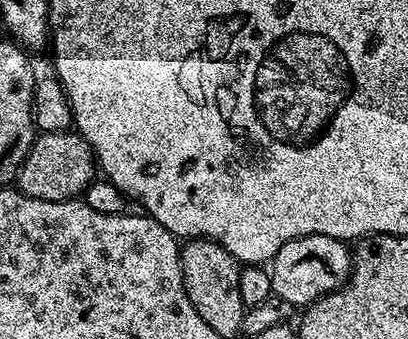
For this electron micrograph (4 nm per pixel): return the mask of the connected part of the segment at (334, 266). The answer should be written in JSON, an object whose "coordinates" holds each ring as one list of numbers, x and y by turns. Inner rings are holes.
{"coordinates":[[317,233,295,237,272,256,270,272,275,296,286,299,293,307,307,307,348,280,352,274,352,249,336,237]]}

